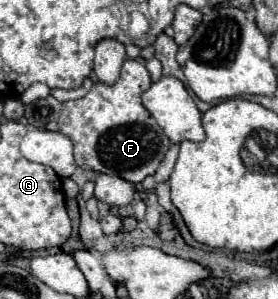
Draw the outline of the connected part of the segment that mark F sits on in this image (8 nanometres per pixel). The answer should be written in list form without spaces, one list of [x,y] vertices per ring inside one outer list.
[[[126,59],[116,85],[96,83],[82,99],[64,103],[58,125],[60,125],[60,133],[70,137],[70,141],[74,143],[74,159],[76,159],[78,167],[82,167],[86,171],[116,175],[130,183],[142,183],[148,175],[156,173],[160,161],[164,159],[164,155],[170,147],[170,141],[164,135],[164,131],[158,127],[156,119],[146,111],[146,107],[140,101],[142,93],[150,85],[152,85],[152,81],[150,81],[150,73],[148,73],[146,65],[140,59]]]

